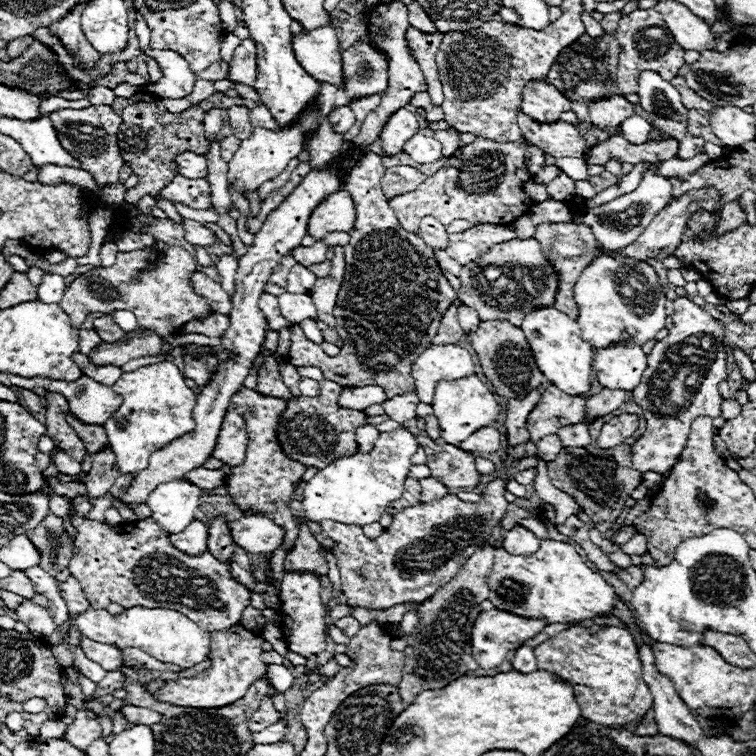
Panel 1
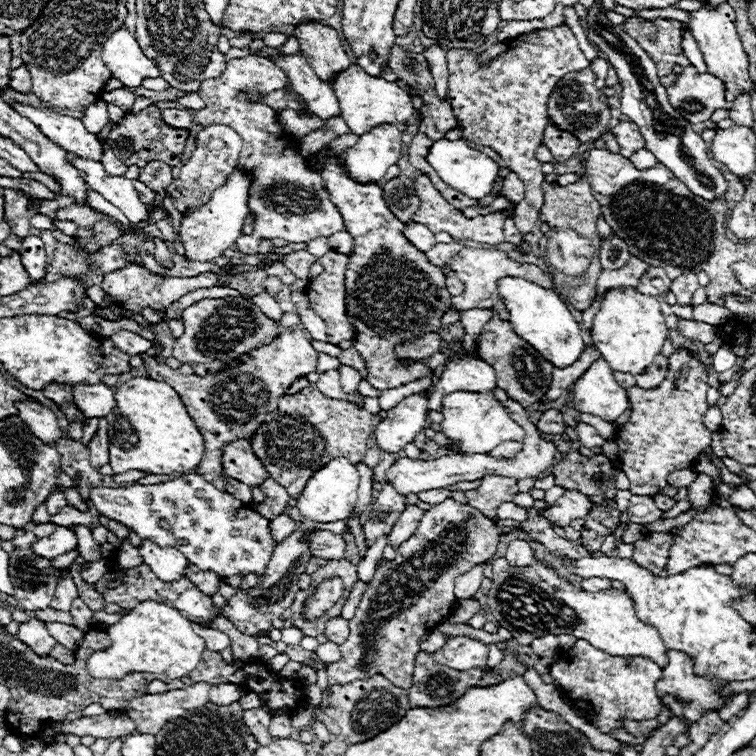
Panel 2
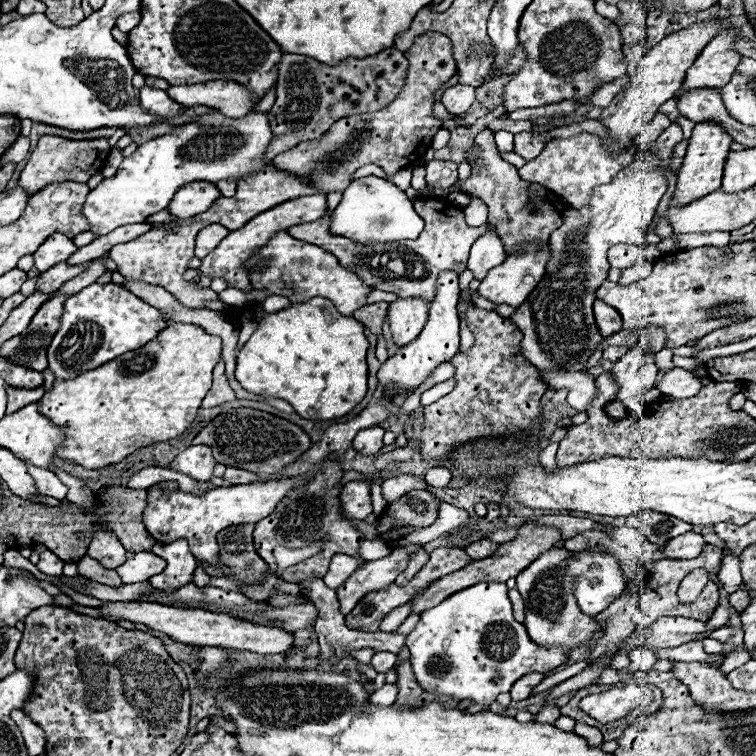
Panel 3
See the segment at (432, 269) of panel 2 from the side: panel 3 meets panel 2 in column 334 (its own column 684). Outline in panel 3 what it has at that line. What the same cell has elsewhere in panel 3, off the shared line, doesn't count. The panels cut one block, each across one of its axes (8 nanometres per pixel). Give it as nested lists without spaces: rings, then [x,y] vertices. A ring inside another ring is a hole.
[[[712,122],[696,124],[696,128],[692,130],[692,136],[690,136],[690,146],[684,156],[684,164],[678,170],[678,182],[676,182],[676,190],[670,200],[670,206],[684,206],[688,202],[704,198],[706,194],[722,188],[724,160],[730,152],[730,142],[732,142],[732,138],[718,124],[712,124]]]

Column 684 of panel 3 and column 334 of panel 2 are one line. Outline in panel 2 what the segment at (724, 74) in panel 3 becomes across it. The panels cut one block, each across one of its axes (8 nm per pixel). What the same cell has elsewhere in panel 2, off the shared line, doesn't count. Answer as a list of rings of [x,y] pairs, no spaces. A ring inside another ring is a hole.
[[[350,64],[346,70],[338,72],[336,78],[332,80],[334,94],[338,96],[340,108],[342,108],[342,118],[346,120],[348,128],[362,136],[370,128],[378,124],[404,124],[414,116],[414,106],[408,96],[396,82],[386,82],[384,78],[374,78],[366,74],[358,64]]]

